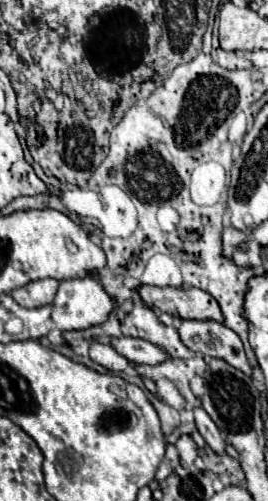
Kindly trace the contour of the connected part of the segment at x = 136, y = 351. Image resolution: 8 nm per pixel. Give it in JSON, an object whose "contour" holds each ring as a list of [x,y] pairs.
{"contour":[[[111,337],[109,339],[109,345],[119,353],[123,355],[129,363],[135,363],[135,365],[141,365],[141,363],[147,363],[147,365],[157,365],[157,363],[163,363],[167,357],[167,353],[163,353],[159,347],[147,343],[147,341],[139,341],[135,337]]]}

